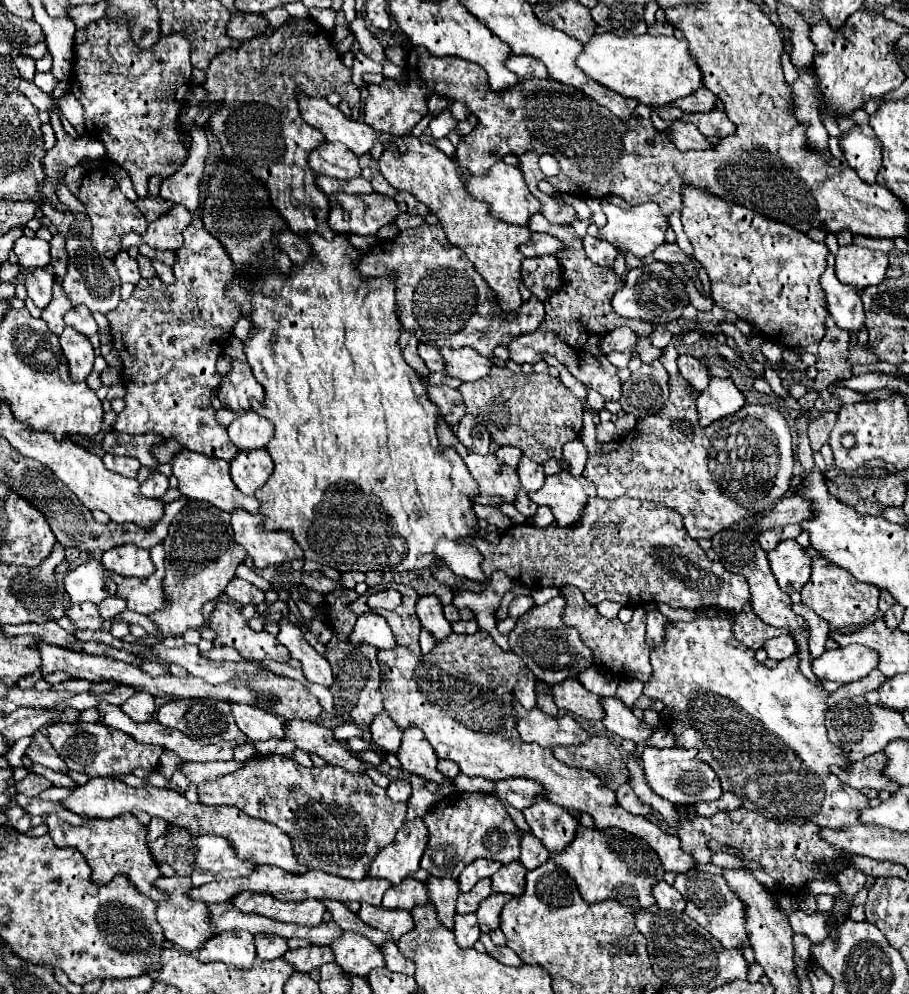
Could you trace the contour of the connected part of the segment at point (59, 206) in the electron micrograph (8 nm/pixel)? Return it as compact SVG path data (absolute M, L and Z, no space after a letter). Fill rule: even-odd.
M56 109L50 111L50 125L56 131L56 145L44 155L46 179L44 185L40 185L40 193L44 193L44 197L52 203L52 207L56 207L56 211L66 211L64 203L60 203L56 195L56 187L62 181L62 175L70 167L76 167L86 159L102 159L106 149L100 141L88 135L80 135L80 137L68 135L60 123Z

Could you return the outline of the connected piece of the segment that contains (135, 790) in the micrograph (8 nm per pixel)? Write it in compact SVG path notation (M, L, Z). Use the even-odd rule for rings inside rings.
M94 777L90 779L86 785L78 787L72 791L72 795L62 803L66 809L84 815L84 817L116 817L118 813L134 813L134 811L146 811L152 817L162 817L168 823L180 825L184 829L190 829L194 837L198 835L220 835L224 839L228 839L238 857L242 859L250 859L258 865L276 865L288 873L306 873L308 867L302 865L296 855L294 855L294 847L292 841L286 833L282 833L282 829L278 829L276 825L264 821L264 819L256 819L250 817L246 813L242 813L238 807L230 807L230 805L218 805L218 807L204 807L200 803L188 803L188 799L184 795L178 795L172 789L162 789L162 787L128 787L112 777Z

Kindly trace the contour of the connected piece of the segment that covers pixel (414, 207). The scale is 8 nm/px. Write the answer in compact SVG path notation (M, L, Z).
M400 191L396 195L396 199L404 201L408 205L408 213L414 213L414 215L428 215L430 213L430 209L422 201L416 201L416 197L412 197L412 193L408 193L408 191Z

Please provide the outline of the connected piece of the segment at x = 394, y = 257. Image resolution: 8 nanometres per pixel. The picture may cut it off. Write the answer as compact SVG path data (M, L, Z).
M424 223L420 227L400 231L394 239L380 241L378 245L374 245L372 249L368 249L362 255L358 269L360 269L362 275L368 275L368 277L384 275L384 273L390 273L390 271L398 273L396 305L398 305L400 323L406 331L414 333L418 337L418 341L424 343L424 345L452 347L452 349L460 349L460 347L468 345L468 347L476 349L480 355L492 357L494 347L510 345L510 341L514 337L524 335L524 333L534 333L544 319L544 303L538 301L534 295L528 301L524 301L520 305L520 309L516 309L516 311L498 309L500 305L496 301L496 295L488 287L488 283L480 277L480 273L476 273L476 269L474 269L472 261L466 257L466 253L462 253L460 247L452 245L446 239L440 223L436 223L436 225Z

